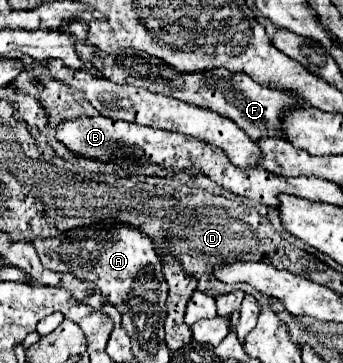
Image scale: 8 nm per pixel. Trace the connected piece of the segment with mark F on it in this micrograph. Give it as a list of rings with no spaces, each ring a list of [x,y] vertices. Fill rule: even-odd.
[[[70,22],[58,26],[58,30],[70,34],[76,38],[76,54],[84,64],[90,64],[100,70],[100,76],[106,80],[112,80],[116,84],[130,84],[138,88],[146,88],[156,94],[164,94],[176,100],[184,100],[188,104],[196,104],[200,108],[208,108],[214,112],[222,112],[230,120],[234,120],[250,140],[258,140],[260,136],[280,136],[280,112],[284,108],[296,106],[296,98],[288,96],[288,92],[276,92],[270,88],[264,88],[256,84],[252,78],[244,74],[232,74],[226,68],[216,68],[212,72],[198,72],[190,76],[180,76],[178,72],[172,72],[166,64],[160,64],[160,60],[152,60],[152,56],[144,56],[144,52],[136,52],[134,48],[126,50],[116,50],[112,56],[104,56],[96,52],[96,48],[84,46],[84,36],[86,36],[86,24],[84,22]]]

